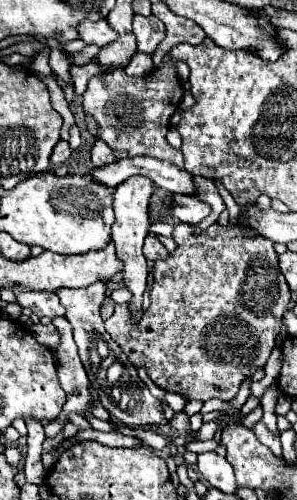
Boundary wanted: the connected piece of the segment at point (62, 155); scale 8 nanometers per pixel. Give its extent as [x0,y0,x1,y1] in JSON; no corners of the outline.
[51,141,71,165]

